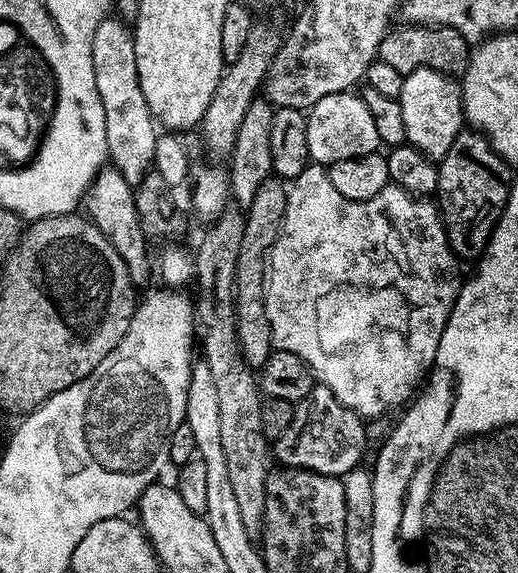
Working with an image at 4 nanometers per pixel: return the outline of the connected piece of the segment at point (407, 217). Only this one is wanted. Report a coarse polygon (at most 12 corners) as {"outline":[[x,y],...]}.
{"outline":[[288,182],[274,346],[362,419],[433,368],[463,284],[441,210]]}

